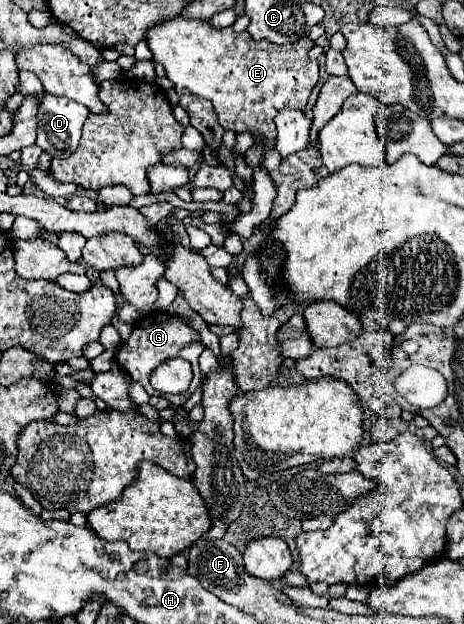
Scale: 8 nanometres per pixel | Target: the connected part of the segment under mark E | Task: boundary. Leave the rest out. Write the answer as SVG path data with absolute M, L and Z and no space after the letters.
M175 16L173 20L153 26L147 32L147 42L153 58L163 64L167 78L175 84L177 94L195 94L207 98L213 104L219 124L225 130L233 130L237 134L249 132L253 138L263 136L263 144L253 144L251 150L245 152L245 164L251 168L259 168L265 152L275 146L277 128L273 126L273 118L277 116L277 112L283 108L305 110L311 90L319 82L319 64L317 60L311 60L307 56L307 52L313 48L313 42L309 38L301 38L295 44L277 46L269 40L255 40L247 32L235 32L231 26L215 30L205 20L185 20L181 16Z

